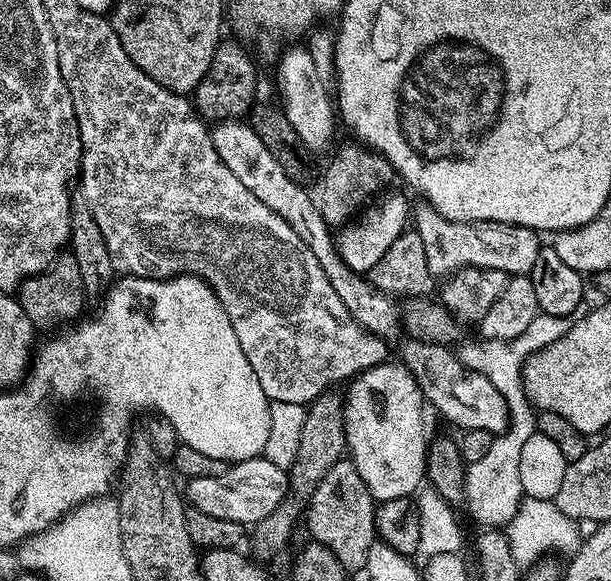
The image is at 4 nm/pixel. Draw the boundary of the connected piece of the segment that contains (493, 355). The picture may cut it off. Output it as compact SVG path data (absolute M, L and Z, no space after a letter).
M581 304L574 313L565 314L563 317L538 312L535 320L527 325L519 337L507 342L498 339L475 339L471 343L458 346L455 354L460 363L483 374L483 377L487 377L495 385L495 389L499 390L507 401L509 413L509 424L504 432L494 436L490 452L482 460L470 463L466 468L465 509L468 509L473 520L481 523L480 526L506 526L518 511L525 495L519 480L520 450L536 431L537 413L530 399L526 397L521 379L522 369L530 356L553 344L563 337L563 334L569 333L588 310L586 304Z

